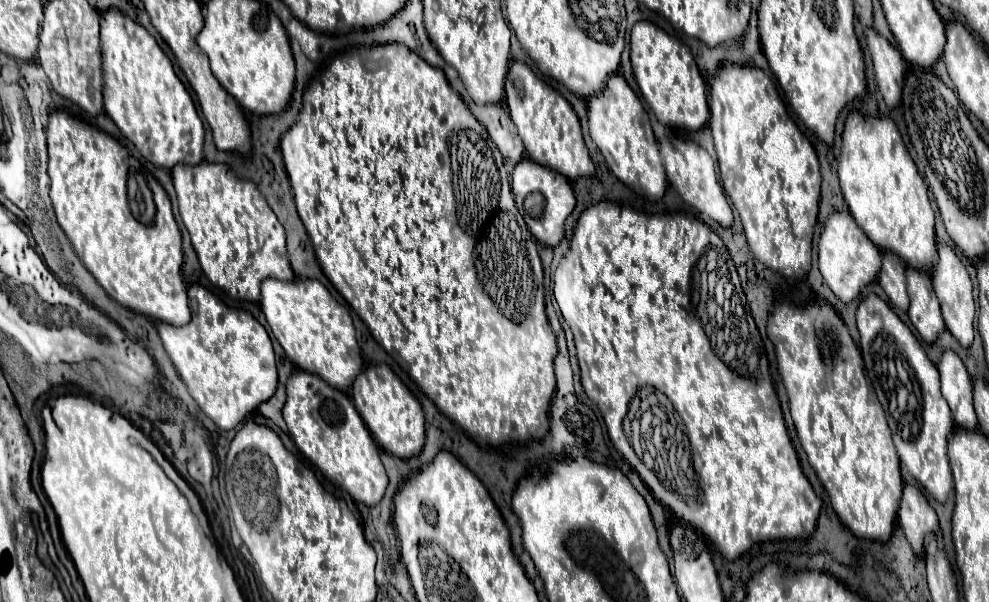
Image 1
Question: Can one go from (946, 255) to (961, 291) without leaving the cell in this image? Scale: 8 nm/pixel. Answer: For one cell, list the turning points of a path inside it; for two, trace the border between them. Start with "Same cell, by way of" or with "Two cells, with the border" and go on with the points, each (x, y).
Same cell, by way of (949, 276)

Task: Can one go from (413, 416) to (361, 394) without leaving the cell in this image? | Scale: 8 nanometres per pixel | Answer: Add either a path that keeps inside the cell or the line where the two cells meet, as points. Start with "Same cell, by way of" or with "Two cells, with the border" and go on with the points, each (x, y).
Same cell, by way of (408, 400), (384, 404)

